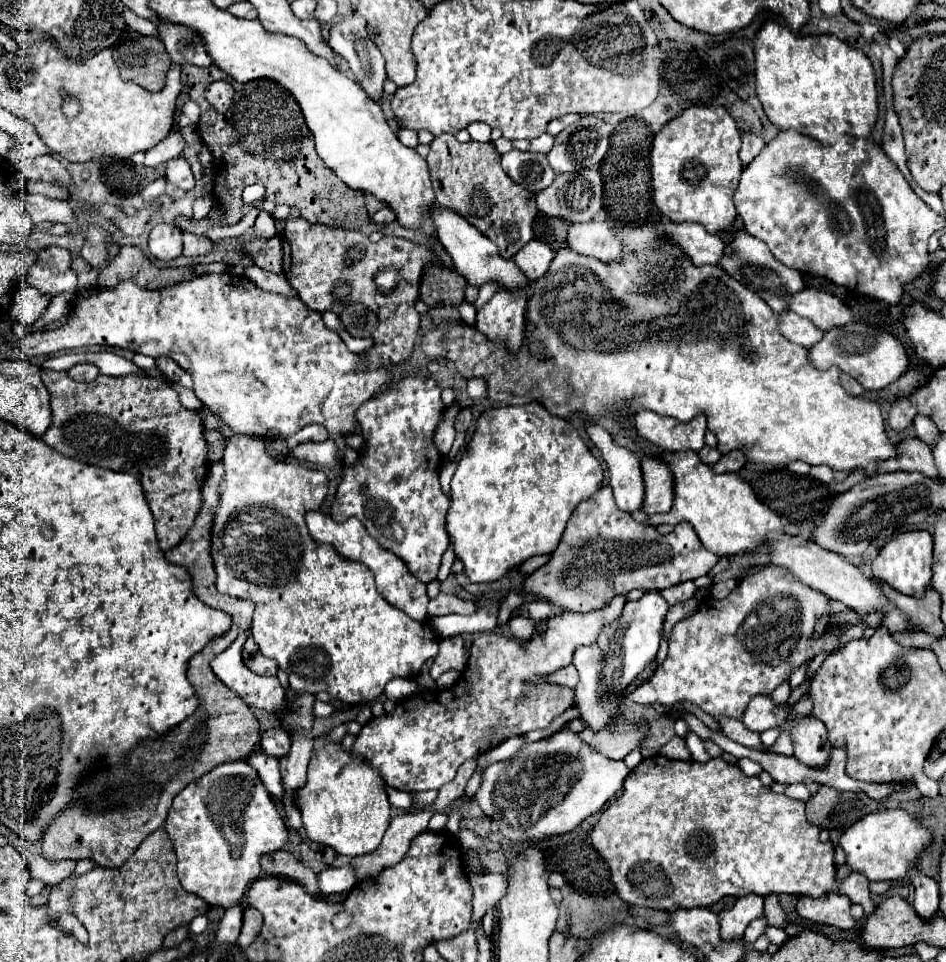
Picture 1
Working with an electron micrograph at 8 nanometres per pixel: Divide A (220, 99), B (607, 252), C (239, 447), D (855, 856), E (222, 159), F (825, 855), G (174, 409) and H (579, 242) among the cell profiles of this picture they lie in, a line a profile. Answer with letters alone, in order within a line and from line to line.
A
B H
C
D
E
F
G

